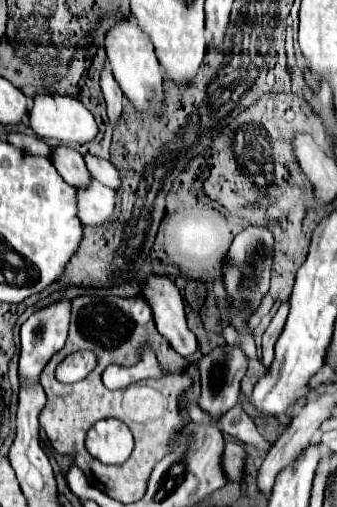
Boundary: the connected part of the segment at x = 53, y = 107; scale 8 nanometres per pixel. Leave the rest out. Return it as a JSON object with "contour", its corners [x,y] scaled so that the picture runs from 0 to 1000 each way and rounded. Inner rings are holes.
{"contour":[[[110,185],[98,193],[98,209],[86,213],[86,249],[110,268],[145,268],[175,276],[181,284],[246,284],[270,280],[288,268],[288,245],[276,225],[252,213],[252,205],[228,193],[187,185]]]}

